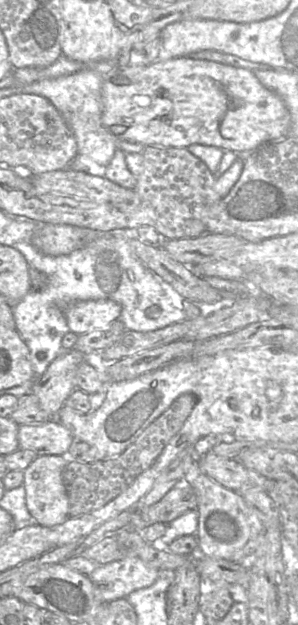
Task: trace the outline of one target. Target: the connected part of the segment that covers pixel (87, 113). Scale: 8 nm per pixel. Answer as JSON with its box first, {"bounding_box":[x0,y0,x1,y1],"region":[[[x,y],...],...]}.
{"bounding_box":[20,71,116,168],"region":[[[80,71],[57,78],[47,78],[20,87],[20,93],[45,97],[61,113],[72,130],[78,154],[86,155],[100,168],[106,167],[114,157],[116,138],[102,125],[102,74],[96,71]]]}

